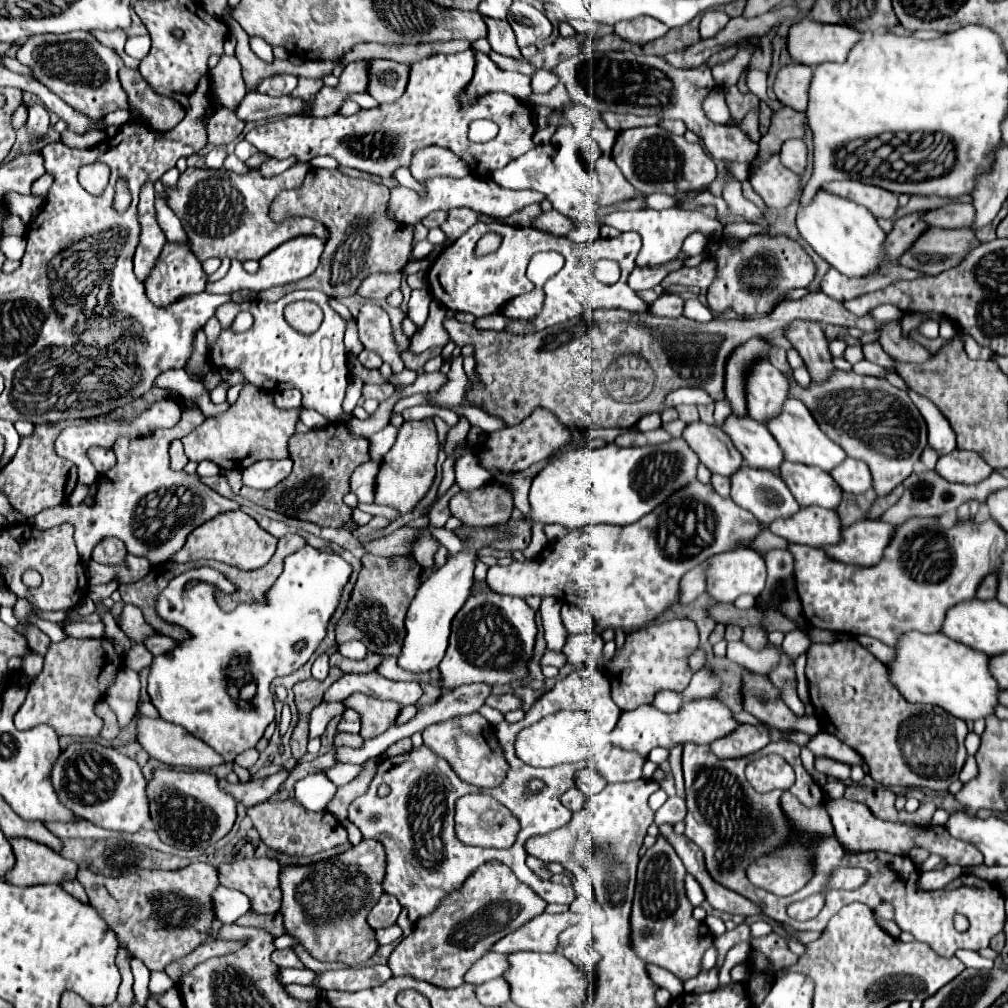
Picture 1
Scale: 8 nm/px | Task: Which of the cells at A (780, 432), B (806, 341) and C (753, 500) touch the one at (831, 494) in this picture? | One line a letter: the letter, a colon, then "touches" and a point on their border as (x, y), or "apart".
A: touches (807, 465)
B: apart
C: touches (789, 489)

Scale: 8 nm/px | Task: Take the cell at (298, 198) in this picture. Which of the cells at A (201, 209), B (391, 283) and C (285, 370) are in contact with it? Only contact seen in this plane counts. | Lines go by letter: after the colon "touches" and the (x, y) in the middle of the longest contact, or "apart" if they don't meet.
A: touches (297, 215)
B: touches (372, 274)
C: touches (290, 292)

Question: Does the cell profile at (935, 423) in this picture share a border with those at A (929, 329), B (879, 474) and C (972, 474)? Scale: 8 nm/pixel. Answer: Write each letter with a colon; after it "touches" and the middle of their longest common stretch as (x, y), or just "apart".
A: apart
B: touches (921, 415)
C: touches (947, 453)

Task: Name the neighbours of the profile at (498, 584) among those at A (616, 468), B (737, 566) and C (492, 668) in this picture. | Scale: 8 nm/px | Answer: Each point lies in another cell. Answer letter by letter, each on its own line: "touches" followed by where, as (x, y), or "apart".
A: touches (663, 501)
B: touches (723, 551)
C: touches (508, 594)

